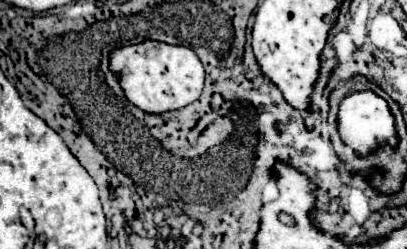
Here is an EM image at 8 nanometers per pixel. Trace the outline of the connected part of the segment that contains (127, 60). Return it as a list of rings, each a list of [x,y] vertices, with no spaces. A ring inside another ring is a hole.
[[[143,41],[139,45],[111,51],[111,71],[119,75],[127,99],[145,113],[163,113],[187,107],[199,99],[205,79],[205,69],[191,49],[157,41]],[[123,69],[127,71],[125,75],[121,75]]]

